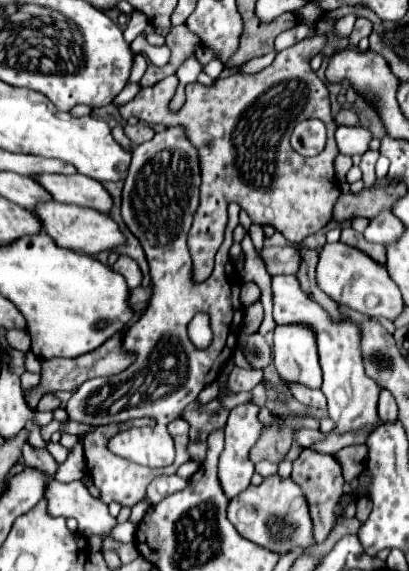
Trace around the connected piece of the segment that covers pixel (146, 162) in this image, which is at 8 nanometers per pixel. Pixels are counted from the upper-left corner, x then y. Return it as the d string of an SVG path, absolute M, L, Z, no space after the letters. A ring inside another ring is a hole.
M167 127L159 131L151 141L139 145L133 149L133 161L129 167L129 175L125 179L123 187L123 207L121 215L131 233L141 241L147 261L151 267L151 277L153 277L153 297L147 307L147 311L141 315L137 323L133 323L123 337L123 349L131 355L135 355L135 361L121 373L111 375L111 377L95 377L85 381L67 401L67 413L69 417L75 417L75 421L89 421L91 427L97 425L109 425L109 423L123 423L135 417L151 417L157 423L167 425L169 421L181 417L183 409L195 401L195 397L219 377L221 365L231 359L233 349L237 347L239 339L239 325L243 319L243 303L239 299L239 289L241 289L241 279L239 273L233 265L231 273L231 261L229 261L229 247L233 243L231 233L235 225L239 223L239 205L229 203L229 223L225 229L225 241L217 251L217 261L211 277L203 283L195 283L191 279L191 255L187 251L187 231L191 229L193 215L199 207L199 153L195 147L191 147L191 141L185 135L183 127ZM197 313L207 313L211 317L211 331L213 331L213 341L209 347L199 349L191 343L187 335L187 325Z

